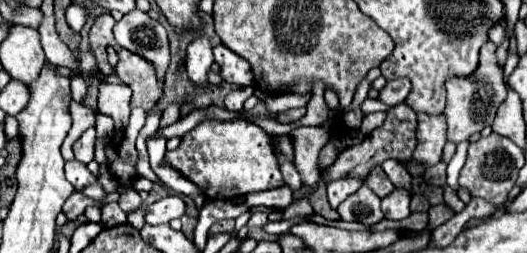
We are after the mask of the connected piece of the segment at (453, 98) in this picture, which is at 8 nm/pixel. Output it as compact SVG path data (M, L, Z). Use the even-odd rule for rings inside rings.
M492 41L486 43L486 47L482 47L482 63L478 65L478 71L470 79L448 79L446 81L446 91L448 91L448 103L446 103L446 111L444 111L446 125L448 125L446 139L452 141L454 145L468 141L472 133L478 133L486 125L492 125L496 109L506 97L502 69L496 63L494 49L496 49L496 45Z

